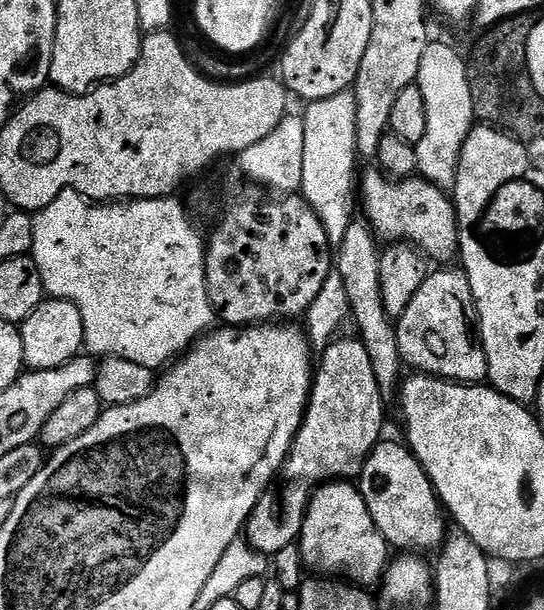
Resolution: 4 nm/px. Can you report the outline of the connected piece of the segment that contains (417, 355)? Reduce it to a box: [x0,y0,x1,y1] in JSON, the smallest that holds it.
[395,269,488,384]

